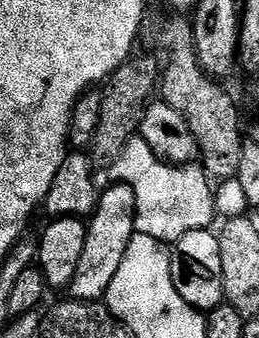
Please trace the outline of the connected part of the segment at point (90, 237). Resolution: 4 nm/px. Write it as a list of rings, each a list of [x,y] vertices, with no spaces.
[[[126,184],[114,185],[100,193],[99,205],[87,227],[85,252],[81,252],[77,276],[73,276],[69,287],[70,297],[77,302],[97,302],[104,297],[121,267],[130,240],[136,233],[135,189]]]

